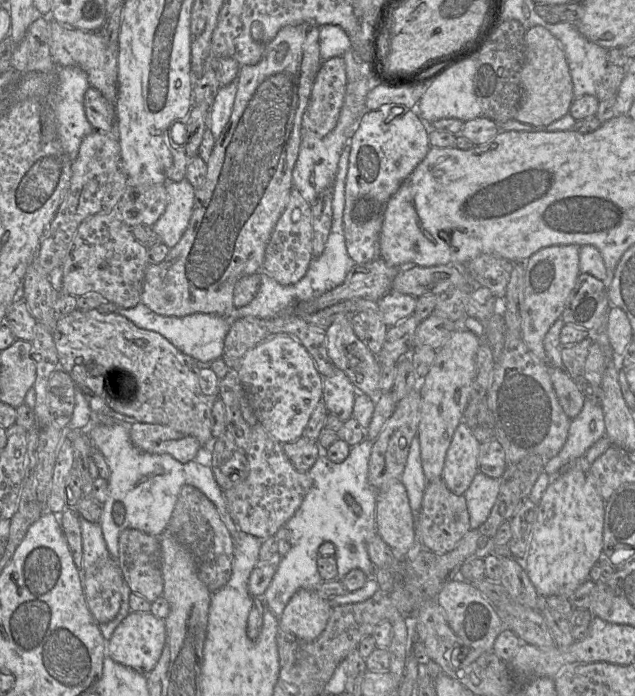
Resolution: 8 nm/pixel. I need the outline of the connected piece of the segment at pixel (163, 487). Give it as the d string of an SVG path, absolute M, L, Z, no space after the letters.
M92 423L87 428L87 434L94 448L104 456L110 470L108 498L103 504L100 525L112 558L118 559L119 537L125 529L137 529L159 537L167 529L179 493L185 485L196 487L215 505L234 541L240 530L228 512L223 491L210 466L195 460L181 463L169 454L143 452L131 442L129 426L125 424Z

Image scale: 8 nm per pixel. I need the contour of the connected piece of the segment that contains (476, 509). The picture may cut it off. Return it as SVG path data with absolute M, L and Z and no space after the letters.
M478 471L463 494L467 502L471 529L480 527L489 517L500 490L500 481Z

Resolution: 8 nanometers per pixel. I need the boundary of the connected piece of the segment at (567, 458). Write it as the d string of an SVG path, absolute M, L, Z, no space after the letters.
M585 399L581 412L571 420L567 440L561 451L545 463L543 471L555 477L570 462L583 457L588 449L605 436L601 405Z

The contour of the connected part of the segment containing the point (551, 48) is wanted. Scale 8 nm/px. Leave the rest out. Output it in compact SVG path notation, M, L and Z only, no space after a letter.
M534 26L525 34L521 81L523 98L515 117L517 121L533 126L548 126L569 113L574 101L569 66L559 41L543 26Z

